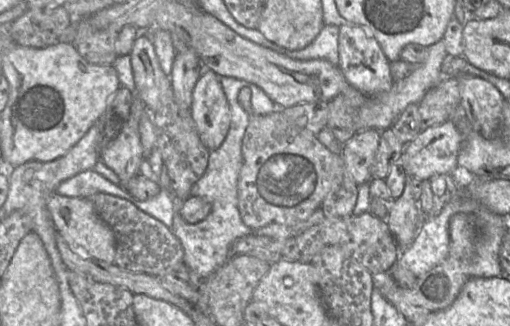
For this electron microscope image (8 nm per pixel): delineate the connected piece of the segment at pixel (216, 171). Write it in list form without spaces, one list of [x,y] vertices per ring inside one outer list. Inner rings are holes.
[[[220,77],[219,81],[230,106],[231,122],[229,131],[222,145],[217,150],[210,152],[207,170],[190,192],[190,197],[200,197],[211,204],[211,211],[208,216],[196,224],[189,224],[183,220],[180,210],[184,201],[174,193],[164,164],[161,168],[159,180],[157,180],[157,183],[161,186],[158,195],[146,201],[134,198],[133,204],[142,212],[162,222],[166,227],[168,227],[167,219],[172,219],[172,211],[174,211],[171,231],[183,247],[184,264],[202,281],[207,279],[230,259],[230,248],[237,238],[254,235],[268,236],[275,239],[288,239],[298,236],[308,228],[321,223],[325,217],[320,207],[305,222],[294,226],[271,223],[260,228],[250,228],[243,223],[238,210],[237,193],[239,173],[243,164],[243,136],[252,116],[269,114],[283,108],[278,108],[276,103],[261,88],[252,83],[232,77]],[[244,87],[251,90],[250,113],[244,110],[238,101],[239,91]]]

